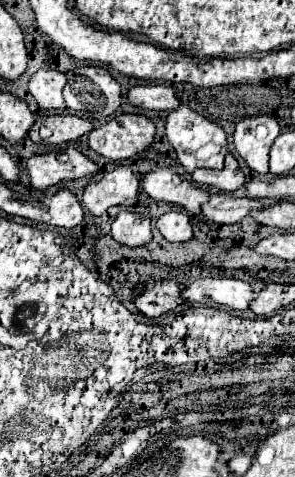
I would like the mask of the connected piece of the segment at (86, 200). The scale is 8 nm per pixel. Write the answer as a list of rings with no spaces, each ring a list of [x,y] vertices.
[[[115,165],[111,171],[103,171],[99,181],[91,181],[81,197],[81,203],[93,213],[101,215],[113,205],[135,205],[139,193],[139,179],[127,165]]]

